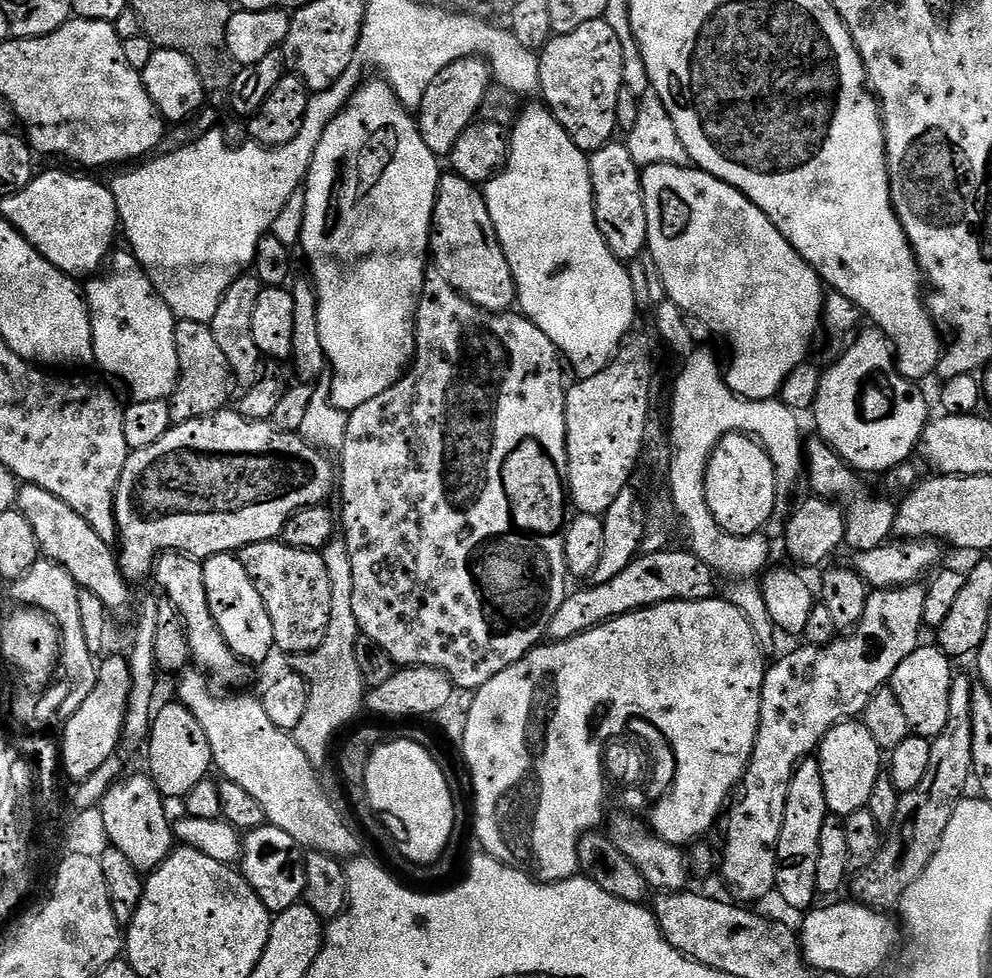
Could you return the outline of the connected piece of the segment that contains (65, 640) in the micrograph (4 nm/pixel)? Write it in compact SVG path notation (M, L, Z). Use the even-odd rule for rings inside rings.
M47 558L37 560L26 575L11 581L10 588L13 605L44 613L60 632L60 651L64 655L62 668L68 671L68 686L64 694L68 698L68 712L72 716L74 710L78 710L78 706L82 706L82 702L90 695L90 690L94 690L98 667L97 657L86 646L86 638L82 634L82 618L78 614L78 598L82 589L62 566Z

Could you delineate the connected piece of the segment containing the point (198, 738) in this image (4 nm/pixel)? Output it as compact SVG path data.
M179 702L164 704L155 709L152 717L152 730L148 734L147 775L156 783L161 796L183 798L198 782L209 779L214 765L210 754L210 742L206 742L206 733L198 726L198 718L190 714L186 705Z

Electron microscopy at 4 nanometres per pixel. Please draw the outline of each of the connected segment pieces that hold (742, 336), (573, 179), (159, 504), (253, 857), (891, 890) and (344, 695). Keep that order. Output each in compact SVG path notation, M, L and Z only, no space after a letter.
M655 164L641 171L640 181L644 191L644 201L646 202L647 251L650 256L652 252L652 260L656 263L656 270L654 266L655 275L657 272L660 275L661 282L664 283L663 295L667 299L673 300L682 309L685 316L693 321L701 320L714 335L721 336L728 343L728 348L732 351L732 369L727 369L726 376L732 382L735 382L740 376L741 388L738 388L738 395L743 400L777 399L786 378L790 378L790 370L794 370L794 366L803 364L809 359L808 347L812 344L812 335L818 332L821 327L826 288L820 276L799 256L794 250L794 246L790 246L790 242L786 242L786 238L782 238L782 234L774 226L774 222L770 222L770 218L766 218L766 214L762 214L762 210L758 210L758 206L754 206L754 202L750 202L750 198L746 198L734 186L714 178L708 172L703 172L695 166Z
M540 102L530 105L529 108L527 105L520 112L515 124L510 128L510 139L512 141L512 151L508 153L508 161L504 170L483 185L482 191L486 198L486 206L490 210L490 218L494 218L494 226L498 238L502 242L502 250L512 267L519 311L527 316L529 320L532 320L534 326L538 326L538 330L542 330L542 334L546 334L546 338L550 338L550 342L554 342L554 346L566 361L567 367L569 369L572 367L577 372L575 374L577 377L593 376L601 372L609 364L613 356L620 351L622 345L629 339L628 331L631 330L632 323L638 318L630 274L627 267L617 260L616 256L606 246L606 242L596 225L588 156L582 150L578 150L578 146L574 146L574 142L570 142L570 134L566 134L566 130L562 130L560 123L553 118L552 111Z
M225 410L215 412L212 416L203 416L185 424L173 424L154 446L146 446L146 450L129 451L128 461L122 470L122 478L118 478L118 490L114 498L114 514L116 515L116 530L118 533L118 563L125 580L135 582L143 576L153 575L158 557L166 552L183 552L193 558L217 556L223 552L239 553L241 548L275 540L283 533L286 522L296 512L303 508L312 508L315 504L324 504L327 496L334 492L334 464L319 448L307 444L300 435L294 432L284 432L271 422L263 420L247 420L240 416L239 411Z
M264 823L254 830L243 833L240 846L238 871L244 881L258 894L258 898L275 914L290 910L290 906L301 903L306 890L306 870L304 869L305 849L300 847L286 830Z
M960 674L953 675L950 686L950 707L946 717L946 727L942 734L932 740L930 746L930 770L922 777L919 786L903 793L898 802L898 814L886 839L883 841L878 858L866 866L866 870L855 873L850 880L850 889L859 903L876 911L887 913L899 905L900 900L918 882L918 878L930 866L930 858L950 826L950 818L956 805L965 795L964 787L973 779L972 755L974 754L974 718L972 717L972 690L974 684Z
M334 538L322 549L322 555L326 562L326 575L330 577L330 626L326 626L326 638L322 638L322 646L318 646L313 652L293 655L290 664L291 671L299 672L308 683L306 714L302 714L302 722L298 722L294 735L298 746L302 746L302 754L306 754L306 758L310 758L310 762L317 766L323 766L327 762L328 747L331 746L336 731L343 724L350 723L366 704L366 685L362 673L358 671L358 658L354 658L354 646L361 634L358 618L354 618L354 569L350 567L348 544L342 538Z

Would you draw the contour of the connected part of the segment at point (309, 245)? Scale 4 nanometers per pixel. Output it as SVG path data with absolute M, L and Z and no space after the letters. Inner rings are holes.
M365 79L360 87L352 93L342 111L333 118L330 126L322 134L322 142L318 142L318 150L314 150L314 158L308 167L308 178L302 185L306 198L306 214L302 218L302 234L300 235L299 251L304 251L308 259L308 268L312 287L316 290L318 312L318 338L322 340L327 363L330 365L330 399L338 410L349 413L358 410L358 406L370 402L370 398L378 398L378 394L386 394L390 386L400 381L406 369L411 365L412 357L416 354L416 306L420 298L420 290L424 286L426 267L424 260L430 256L430 237L432 235L432 211L436 201L438 182L442 175L441 161L422 142L422 134L417 117L404 103L396 97L396 92L387 79Z

